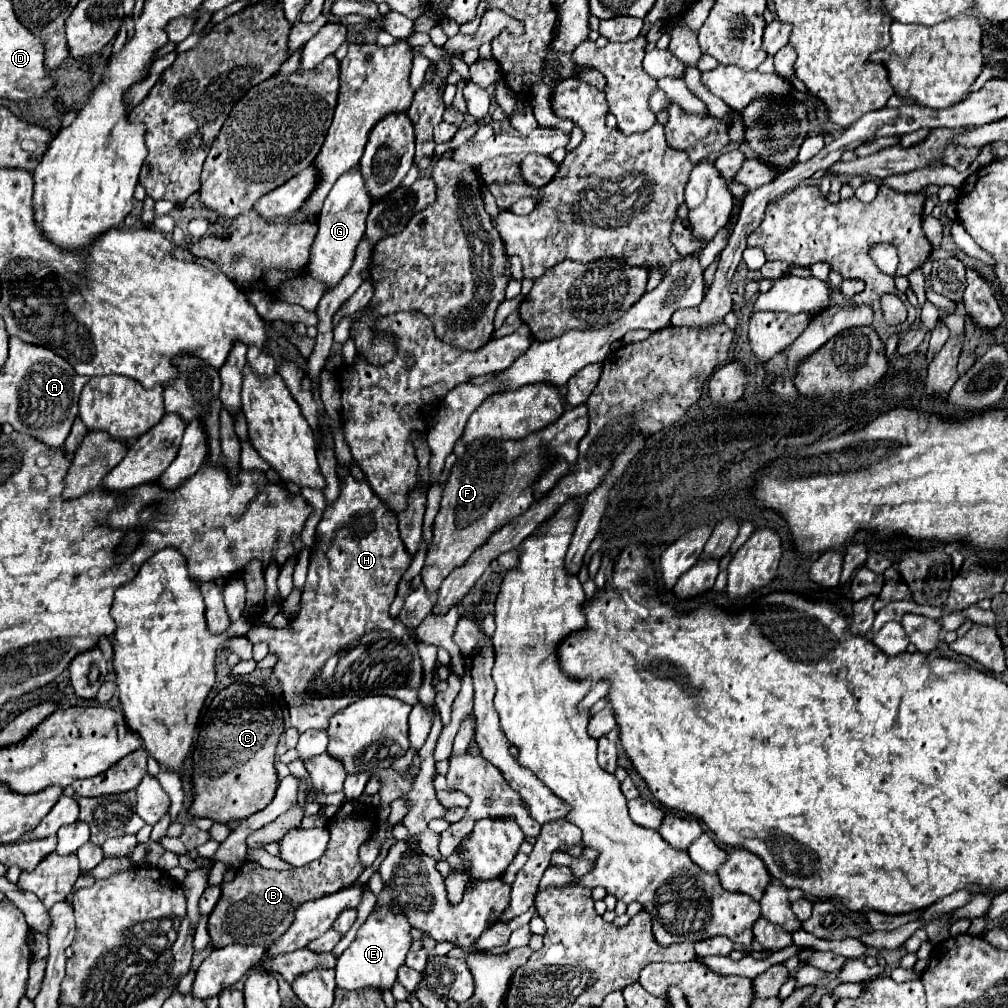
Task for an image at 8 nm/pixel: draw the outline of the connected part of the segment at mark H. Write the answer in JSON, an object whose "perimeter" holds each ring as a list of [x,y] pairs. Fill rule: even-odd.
{"perimeter":[[[346,468],[338,470],[338,474],[344,478],[344,488],[338,500],[326,508],[318,524],[318,540],[310,554],[300,612],[282,630],[262,624],[248,632],[248,638],[266,640],[270,654],[278,658],[272,672],[282,686],[282,696],[290,712],[290,726],[298,732],[306,732],[310,728],[326,730],[332,714],[364,696],[384,694],[414,706],[418,702],[418,686],[422,680],[420,656],[414,640],[408,636],[406,628],[398,628],[400,620],[388,614],[396,596],[396,584],[410,566],[410,556],[400,540],[398,518],[394,512],[384,508],[368,482],[356,482]],[[328,656],[338,656],[334,672],[322,672]]]}

